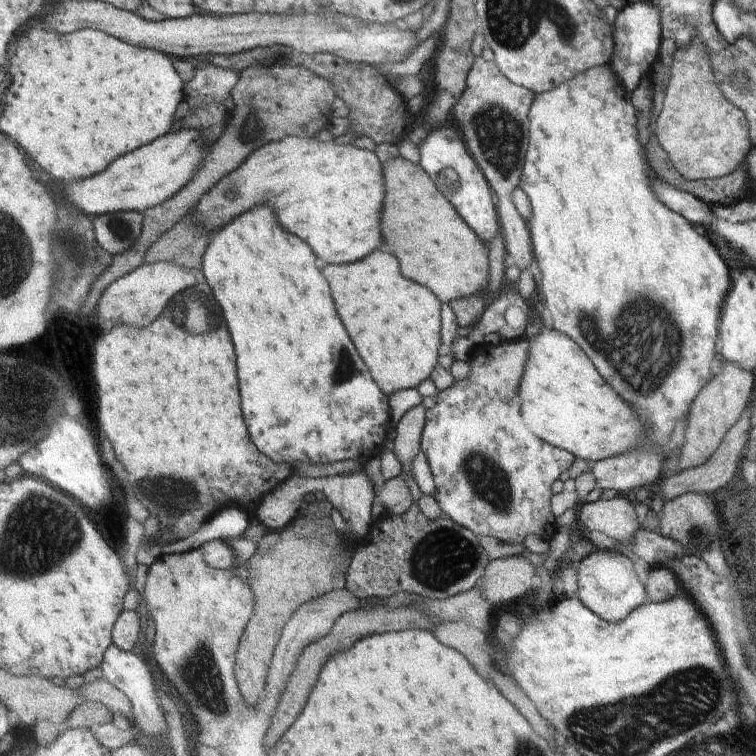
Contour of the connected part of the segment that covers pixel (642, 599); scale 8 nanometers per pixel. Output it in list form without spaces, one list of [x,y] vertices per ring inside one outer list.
[[[616,549],[593,550],[578,564],[577,578],[579,598],[583,604],[606,621],[617,624],[648,602],[647,589],[641,584],[633,562]]]

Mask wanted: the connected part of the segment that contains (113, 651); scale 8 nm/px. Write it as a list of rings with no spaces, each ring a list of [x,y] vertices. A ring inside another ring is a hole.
[[[113,644],[107,649],[101,668],[103,670],[103,678],[125,692],[133,701],[135,715],[133,722],[135,722],[135,725],[139,726],[145,734],[153,734],[153,736],[165,738],[169,734],[169,728],[165,724],[165,716],[163,716],[161,708],[159,708],[159,702],[157,702],[157,692],[155,692],[155,683],[157,681],[151,676],[149,664],[145,661],[143,662],[139,656],[124,651]]]

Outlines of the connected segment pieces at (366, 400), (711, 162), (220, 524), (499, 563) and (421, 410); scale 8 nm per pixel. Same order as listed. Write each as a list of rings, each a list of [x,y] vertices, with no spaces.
[[[259,205],[253,210],[238,216],[229,224],[214,234],[210,245],[204,254],[203,273],[206,282],[209,284],[214,296],[217,296],[219,305],[225,310],[225,318],[229,322],[237,356],[239,356],[239,382],[240,388],[243,388],[243,414],[247,418],[247,426],[251,430],[251,440],[257,445],[257,448],[266,454],[271,460],[279,464],[288,464],[297,466],[299,462],[314,465],[326,465],[346,461],[349,459],[360,459],[366,461],[379,457],[385,449],[385,441],[389,437],[390,429],[390,395],[379,388],[378,382],[371,374],[364,358],[359,354],[350,332],[342,321],[338,311],[338,305],[332,295],[330,281],[323,274],[322,266],[318,256],[313,252],[310,244],[307,244],[302,238],[286,231],[278,221],[276,212],[269,205]]]
[[[699,37],[675,49],[662,109],[656,118],[655,134],[673,168],[688,181],[714,179],[732,173],[752,147],[747,121],[720,91],[712,74],[711,60]]]
[[[240,506],[227,507],[217,513],[205,526],[202,526],[188,539],[178,539],[161,550],[163,555],[181,554],[188,550],[199,549],[202,544],[224,538],[245,537],[245,533],[252,525],[254,518]]]
[[[525,556],[491,559],[480,584],[493,604],[513,602],[537,586],[536,567]]]
[[[416,406],[405,414],[398,425],[395,425],[394,451],[408,474],[412,474],[412,462],[422,451],[422,434],[427,424],[427,411],[425,406]]]

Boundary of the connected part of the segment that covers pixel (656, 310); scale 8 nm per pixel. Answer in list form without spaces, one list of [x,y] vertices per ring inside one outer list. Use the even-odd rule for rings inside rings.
[[[611,66],[592,68],[590,71],[577,75],[574,79],[559,85],[552,91],[536,93],[534,103],[530,110],[531,138],[530,148],[527,151],[527,168],[523,168],[523,184],[520,187],[529,195],[533,207],[532,221],[529,228],[534,242],[534,255],[542,273],[540,289],[544,296],[545,307],[550,311],[554,321],[553,328],[570,336],[590,356],[593,364],[599,369],[601,376],[624,398],[636,412],[646,415],[646,440],[638,447],[620,455],[603,459],[590,464],[592,473],[596,476],[601,489],[616,490],[618,493],[635,492],[644,487],[654,490],[653,482],[659,478],[661,472],[661,444],[669,438],[677,420],[689,416],[689,410],[698,392],[709,382],[711,368],[709,362],[713,356],[718,356],[720,312],[722,302],[730,289],[729,268],[717,254],[717,251],[703,236],[699,236],[689,221],[668,209],[651,192],[651,181],[655,178],[648,162],[645,148],[640,143],[638,131],[638,110],[632,103],[631,94],[627,93],[624,84]]]

